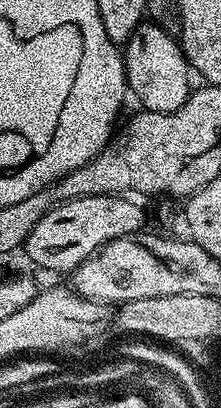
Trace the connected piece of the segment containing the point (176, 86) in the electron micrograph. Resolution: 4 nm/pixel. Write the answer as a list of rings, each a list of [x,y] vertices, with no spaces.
[[[143,22],[124,45],[126,82],[132,96],[139,100],[148,112],[171,112],[190,97],[192,69],[182,53],[181,43],[170,36],[159,24]]]

